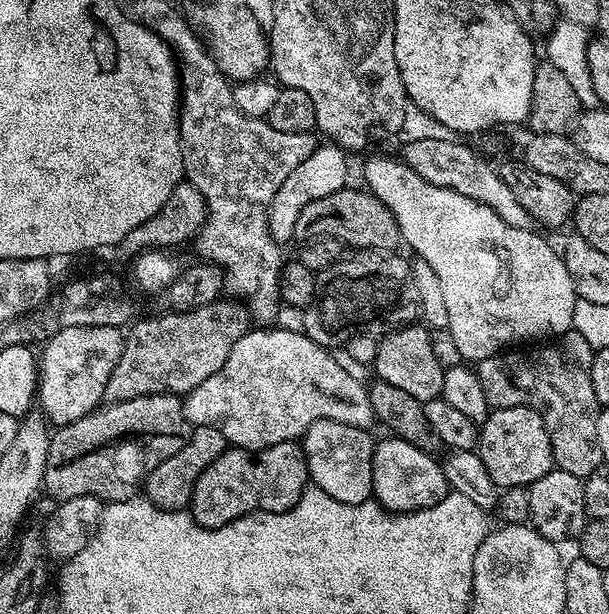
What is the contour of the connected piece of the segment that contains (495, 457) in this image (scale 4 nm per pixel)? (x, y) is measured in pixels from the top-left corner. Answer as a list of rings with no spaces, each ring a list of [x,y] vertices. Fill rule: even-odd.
[[[495,407],[480,425],[476,448],[488,477],[499,489],[507,487],[529,487],[540,481],[544,473],[555,470],[554,450],[544,429],[542,415],[527,407]]]

